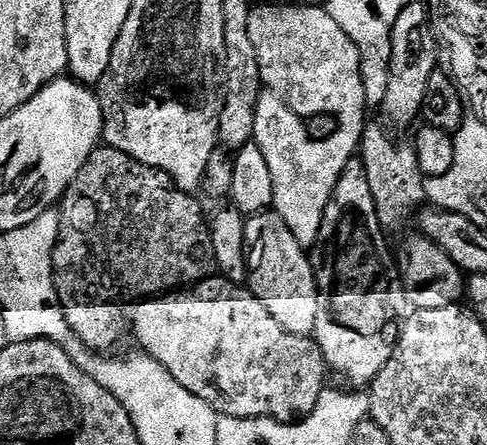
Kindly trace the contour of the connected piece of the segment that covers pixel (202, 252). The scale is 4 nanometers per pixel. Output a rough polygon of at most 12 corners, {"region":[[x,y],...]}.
{"region":[[106,144],[61,199],[51,264],[91,350],[131,306],[216,273],[209,218]]}

